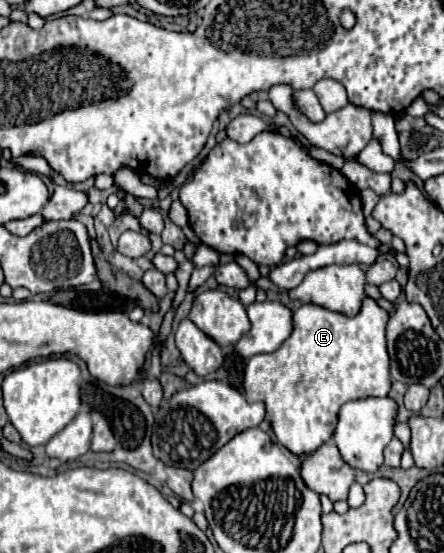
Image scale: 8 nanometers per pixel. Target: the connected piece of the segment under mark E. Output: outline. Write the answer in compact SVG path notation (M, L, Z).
M365 296L361 310L355 316L341 312L331 312L317 304L301 304L293 312L293 332L291 336L271 354L257 354L247 362L243 388L249 402L265 402L267 418L275 430L279 444L283 444L293 454L309 454L327 442L337 424L339 408L349 400L363 398L385 398L391 388L389 376L389 356L385 346L385 326L389 312L377 304L371 296Z

